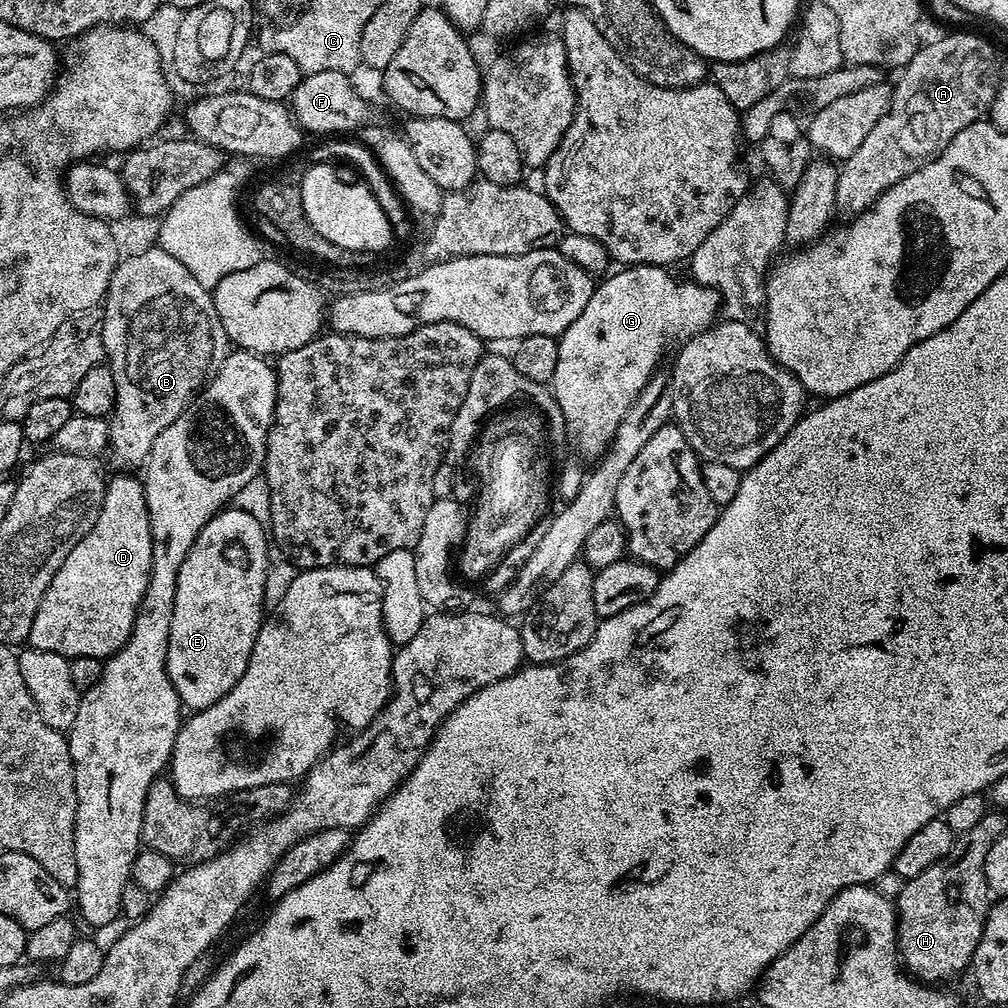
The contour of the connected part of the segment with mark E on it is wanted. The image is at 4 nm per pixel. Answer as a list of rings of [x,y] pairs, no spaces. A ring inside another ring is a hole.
[[[228,506],[202,529],[190,554],[182,562],[172,603],[168,677],[185,709],[214,706],[214,702],[230,694],[238,678],[242,678],[262,623],[259,608],[265,607],[264,583],[270,563],[268,544],[270,548],[270,536],[261,520],[254,518],[254,514],[246,514],[246,510]]]

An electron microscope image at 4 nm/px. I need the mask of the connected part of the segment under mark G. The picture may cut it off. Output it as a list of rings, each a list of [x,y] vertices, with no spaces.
[[[633,264],[631,266],[621,267],[620,272],[616,272],[613,276],[608,276],[604,281],[597,283],[590,294],[590,302],[586,302],[586,310],[582,310],[582,314],[578,314],[578,318],[574,318],[574,322],[570,322],[570,326],[562,335],[558,337],[558,366],[554,366],[554,378],[550,382],[550,391],[553,401],[562,410],[562,418],[564,419],[564,431],[567,439],[572,439],[572,444],[584,456],[592,456],[596,458],[601,455],[611,445],[614,434],[618,430],[618,426],[622,422],[622,418],[626,418],[626,410],[630,410],[630,406],[638,398],[638,394],[642,394],[642,390],[648,385],[648,379],[656,373],[660,360],[660,355],[664,352],[664,344],[671,342],[675,336],[679,338],[687,338],[697,332],[704,331],[705,328],[712,327],[717,319],[718,313],[721,311],[720,295],[713,288],[707,288],[702,284],[697,284],[691,278],[676,281],[671,276],[667,267],[659,264]]]

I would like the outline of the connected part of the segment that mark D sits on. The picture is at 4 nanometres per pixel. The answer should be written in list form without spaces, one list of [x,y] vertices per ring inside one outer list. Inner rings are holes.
[[[116,474],[107,481],[98,522],[90,526],[86,538],[66,554],[66,562],[54,574],[27,643],[38,650],[66,657],[98,658],[113,656],[132,634],[136,615],[152,573],[150,514],[146,510],[143,483],[132,474]]]

